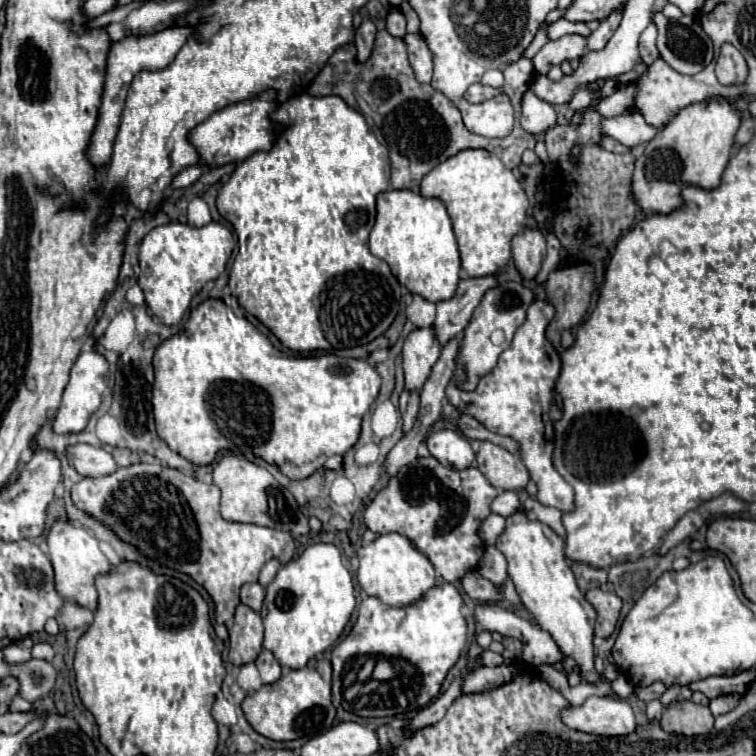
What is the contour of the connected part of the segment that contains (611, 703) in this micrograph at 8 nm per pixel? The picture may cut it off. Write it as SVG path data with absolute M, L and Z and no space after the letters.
M588 697L578 707L564 707L560 719L570 729L604 737L626 735L636 729L632 707L620 697Z

